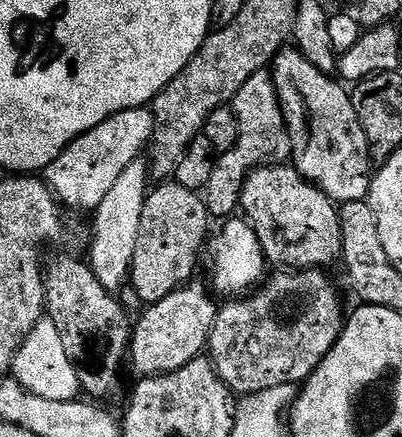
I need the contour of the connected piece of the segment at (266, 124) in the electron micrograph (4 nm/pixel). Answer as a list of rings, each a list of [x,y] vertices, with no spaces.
[[[268,68],[255,71],[255,75],[251,75],[251,79],[243,83],[243,87],[239,87],[232,99],[231,108],[235,111],[235,119],[239,123],[239,139],[235,139],[235,147],[231,147],[231,151],[216,158],[211,179],[203,190],[205,206],[213,219],[229,219],[238,212],[243,183],[247,175],[251,175],[251,171],[261,169],[265,165],[288,162],[293,156],[279,95],[275,91],[273,74]]]

